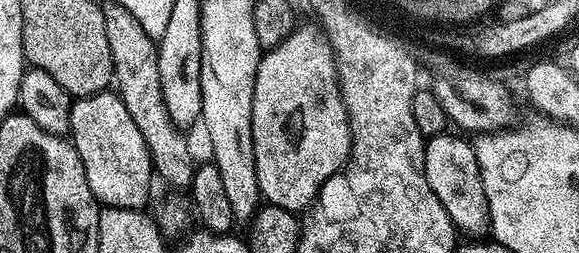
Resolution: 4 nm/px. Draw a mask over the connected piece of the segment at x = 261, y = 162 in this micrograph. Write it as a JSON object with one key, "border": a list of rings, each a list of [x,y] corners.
{"border":[[[298,25],[278,46],[262,53],[251,128],[261,197],[270,206],[304,211],[313,205],[321,185],[348,162],[353,137],[337,82],[337,62],[329,39],[316,25]]]}

